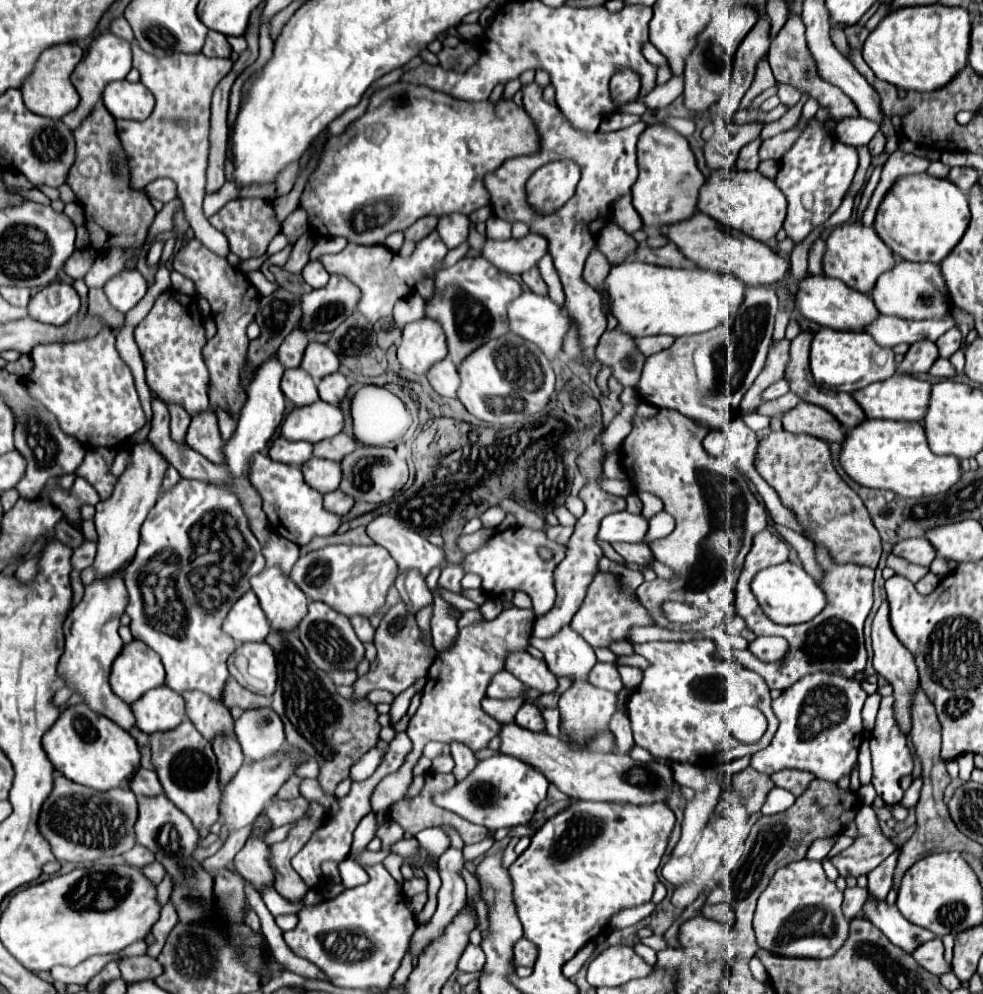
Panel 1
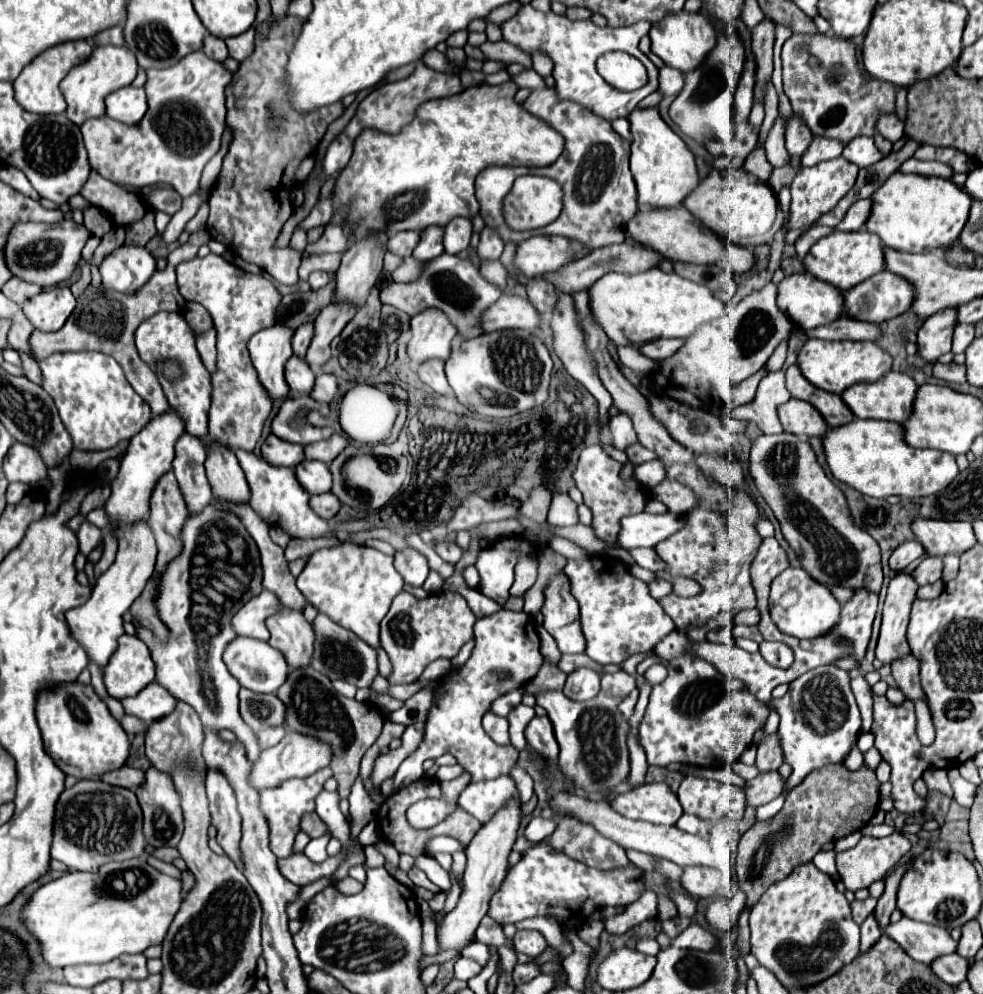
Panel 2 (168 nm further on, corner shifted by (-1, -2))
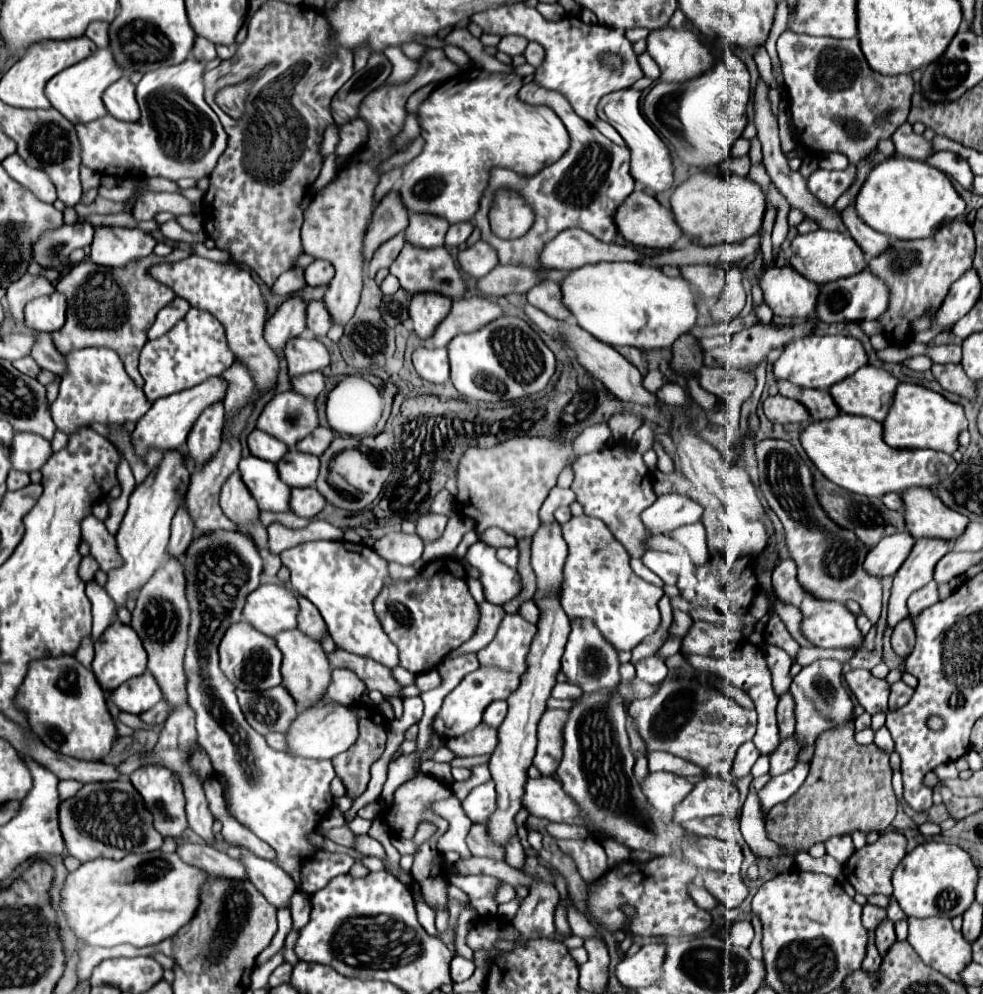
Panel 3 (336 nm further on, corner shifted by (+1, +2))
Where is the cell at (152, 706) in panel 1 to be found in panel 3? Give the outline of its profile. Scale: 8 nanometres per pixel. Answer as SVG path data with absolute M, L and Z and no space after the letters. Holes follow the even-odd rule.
M147 671L141 677L133 677L129 681L125 681L125 685L119 685L113 695L111 701L127 713L139 715L151 707L155 707L159 701L163 699L163 693L155 681L155 677Z

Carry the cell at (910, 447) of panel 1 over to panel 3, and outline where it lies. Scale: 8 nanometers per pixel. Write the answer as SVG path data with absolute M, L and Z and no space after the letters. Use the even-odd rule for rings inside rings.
M845 413L835 419L809 423L801 433L801 445L829 481L867 497L883 497L889 491L901 493L911 487L933 487L947 479L957 467L957 461L941 451L889 447L879 421Z

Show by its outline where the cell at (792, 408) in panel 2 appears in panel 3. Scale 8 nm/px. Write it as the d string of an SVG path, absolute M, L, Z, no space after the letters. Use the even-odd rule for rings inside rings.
M769 395L763 401L763 411L769 421L781 423L781 425L785 425L785 423L809 425L809 421L811 421L811 415L803 403L789 399L789 397L781 397L781 395Z

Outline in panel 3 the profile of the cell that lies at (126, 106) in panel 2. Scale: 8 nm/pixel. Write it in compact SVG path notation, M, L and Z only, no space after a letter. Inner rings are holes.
M121 77L103 93L103 103L107 113L119 121L137 121L139 119L139 105L135 99L135 85Z

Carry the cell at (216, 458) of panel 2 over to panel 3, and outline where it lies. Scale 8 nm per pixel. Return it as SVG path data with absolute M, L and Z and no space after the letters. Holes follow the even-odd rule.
M239 471L231 473L231 477L221 487L221 509L231 521L237 521L241 525L239 531L247 531L253 537L259 549L267 545L267 531L263 529L263 525L257 525L257 503L253 501L249 489L245 489Z

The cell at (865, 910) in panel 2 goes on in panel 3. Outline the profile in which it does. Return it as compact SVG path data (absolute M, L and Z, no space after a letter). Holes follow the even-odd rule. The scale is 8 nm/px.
M865 903L863 905L863 913L861 913L861 921L863 921L863 927L873 931L875 925L879 925L879 921L883 921L887 917L885 909L883 907L877 907L877 905L871 905L871 903Z

